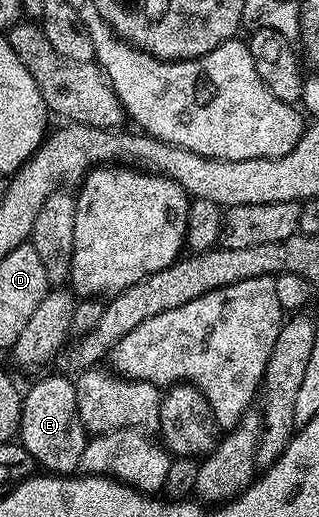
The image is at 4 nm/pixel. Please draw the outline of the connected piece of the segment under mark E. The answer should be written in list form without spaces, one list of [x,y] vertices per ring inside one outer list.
[[[60,374],[40,378],[29,390],[23,391],[18,442],[37,467],[56,476],[72,476],[80,469],[82,448],[86,448],[90,435],[78,412],[76,383]]]

